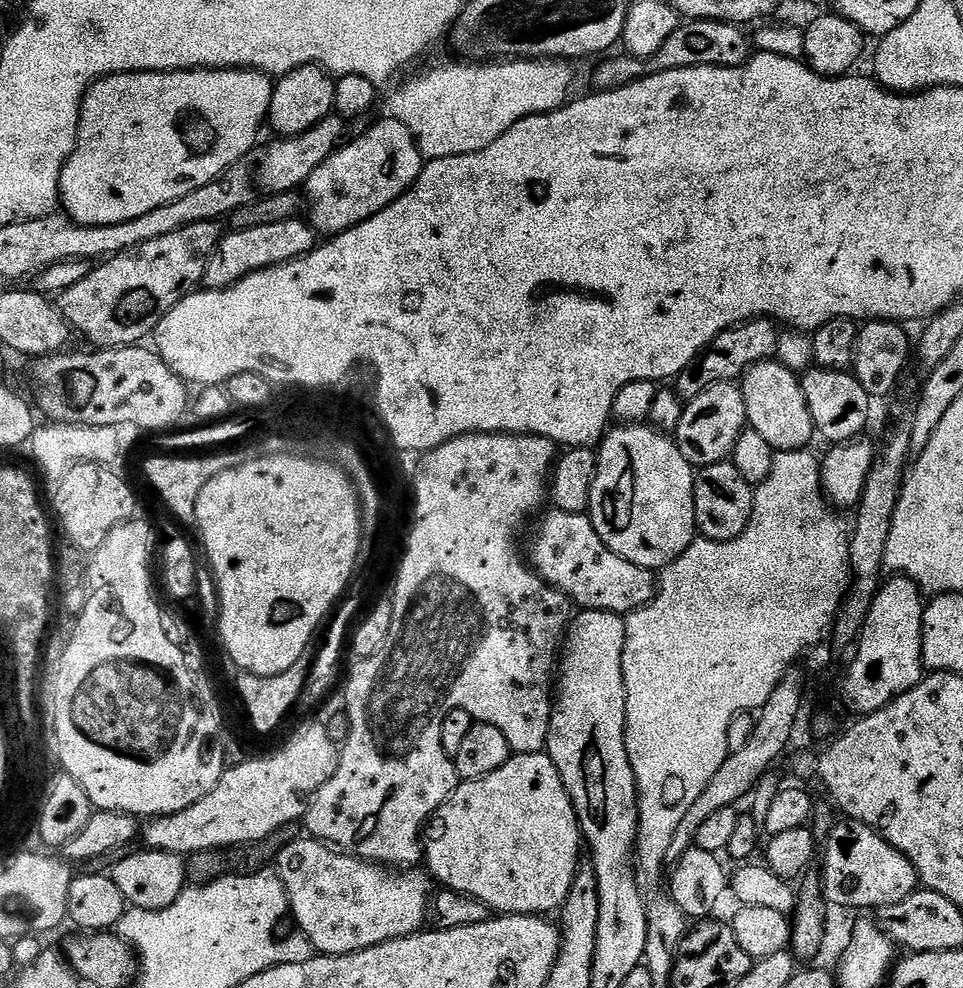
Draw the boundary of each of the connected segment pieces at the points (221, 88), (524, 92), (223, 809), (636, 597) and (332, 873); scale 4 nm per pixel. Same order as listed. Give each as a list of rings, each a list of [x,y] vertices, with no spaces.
[[[190,68],[179,72],[119,72],[93,82],[85,92],[84,101],[80,107],[76,148],[64,163],[64,169],[60,175],[60,204],[62,208],[65,208],[63,211],[67,219],[90,226],[114,226],[118,222],[130,222],[130,218],[139,218],[150,210],[158,210],[158,206],[166,206],[166,202],[178,202],[178,198],[186,198],[186,194],[194,194],[198,186],[206,186],[206,182],[214,182],[227,168],[241,160],[251,148],[255,148],[261,139],[260,127],[265,127],[266,124],[273,87],[273,77],[266,72],[257,72],[254,68]]]
[[[505,59],[503,62],[456,62],[445,68],[436,68],[425,76],[408,80],[388,100],[387,115],[402,122],[416,140],[425,161],[438,158],[454,158],[462,154],[474,154],[486,150],[490,142],[502,138],[514,122],[527,116],[543,112],[554,112],[569,103],[572,92],[571,63],[562,60],[518,60]]]
[[[304,724],[273,756],[260,756],[257,760],[248,758],[244,764],[225,770],[218,786],[206,798],[186,806],[186,810],[169,816],[149,819],[142,828],[142,840],[148,848],[163,852],[173,852],[184,856],[193,852],[208,852],[212,848],[231,848],[238,844],[253,844],[265,840],[274,830],[287,824],[303,821],[308,802],[313,794],[335,774],[340,761],[340,748],[332,741],[332,736],[320,724]]]
[[[551,511],[539,517],[540,529],[532,540],[530,564],[540,579],[569,597],[580,610],[627,614],[649,604],[658,587],[658,576],[653,569],[634,566],[634,562],[626,562],[626,558],[611,552],[602,538],[598,538],[598,530],[594,530],[587,515]]]
[[[297,838],[294,842],[290,842],[290,846],[286,846],[286,850],[282,850],[282,854],[275,862],[275,867],[278,869],[280,881],[284,883],[284,889],[288,895],[291,919],[296,919],[297,926],[304,931],[301,932],[303,939],[309,940],[317,953],[326,956],[348,956],[352,952],[361,952],[370,946],[378,946],[382,942],[390,942],[394,938],[412,936],[415,932],[419,932],[425,927],[428,919],[428,905],[434,895],[434,884],[427,871],[393,870],[388,866],[381,866],[367,860],[361,860],[347,852],[333,850],[329,845],[322,844],[320,841],[311,838]]]

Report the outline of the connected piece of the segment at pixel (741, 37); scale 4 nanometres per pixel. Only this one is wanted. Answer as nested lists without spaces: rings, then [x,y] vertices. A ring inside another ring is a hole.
[[[689,20],[687,22],[682,22],[678,27],[674,30],[674,34],[670,34],[670,38],[666,38],[666,42],[662,42],[662,50],[658,50],[655,52],[653,56],[644,58],[637,58],[635,56],[630,56],[627,54],[619,54],[620,56],[613,55],[611,58],[613,60],[608,60],[605,64],[600,64],[596,68],[596,85],[595,87],[600,90],[611,90],[613,88],[622,88],[625,84],[633,84],[634,81],[640,79],[641,76],[647,76],[654,72],[665,72],[666,70],[682,70],[683,68],[693,68],[694,66],[710,66],[711,68],[738,68],[741,64],[747,62],[750,49],[748,49],[748,44],[750,48],[750,36],[747,36],[745,29],[741,27],[739,24],[727,24],[726,22],[722,22],[721,20]]]

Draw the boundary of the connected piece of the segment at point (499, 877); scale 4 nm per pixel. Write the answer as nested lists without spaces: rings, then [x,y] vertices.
[[[544,752],[513,755],[494,774],[457,783],[452,797],[432,817],[426,840],[427,836],[428,845],[423,845],[422,856],[426,864],[428,860],[426,868],[431,879],[441,889],[481,900],[496,914],[534,916],[563,908],[582,859],[576,811],[554,762]]]

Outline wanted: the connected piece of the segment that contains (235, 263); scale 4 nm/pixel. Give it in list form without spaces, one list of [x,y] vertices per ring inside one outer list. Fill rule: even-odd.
[[[297,218],[286,222],[273,222],[270,226],[254,226],[246,230],[232,230],[221,239],[220,245],[214,250],[210,262],[206,262],[206,274],[204,275],[203,287],[232,288],[242,278],[246,278],[255,272],[261,272],[267,268],[273,268],[279,264],[289,264],[291,260],[298,260],[301,256],[307,256],[318,244],[318,233],[313,230],[307,219]]]

